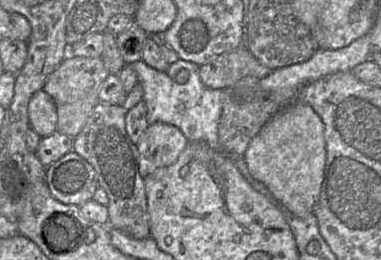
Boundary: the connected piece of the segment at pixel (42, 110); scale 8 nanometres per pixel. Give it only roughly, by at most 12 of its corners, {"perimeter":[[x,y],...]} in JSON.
{"perimeter":[[37,91],[28,104],[30,127],[41,137],[57,130],[57,108]]}

